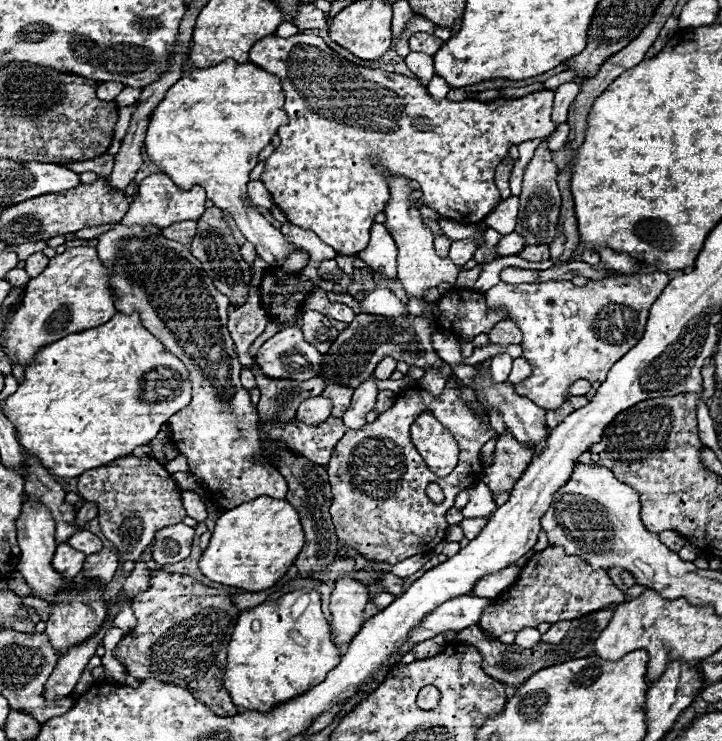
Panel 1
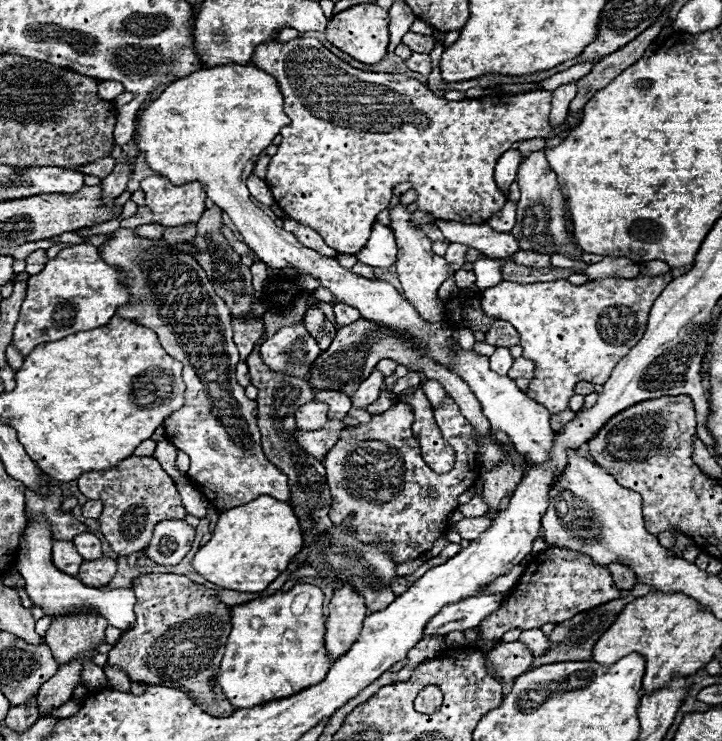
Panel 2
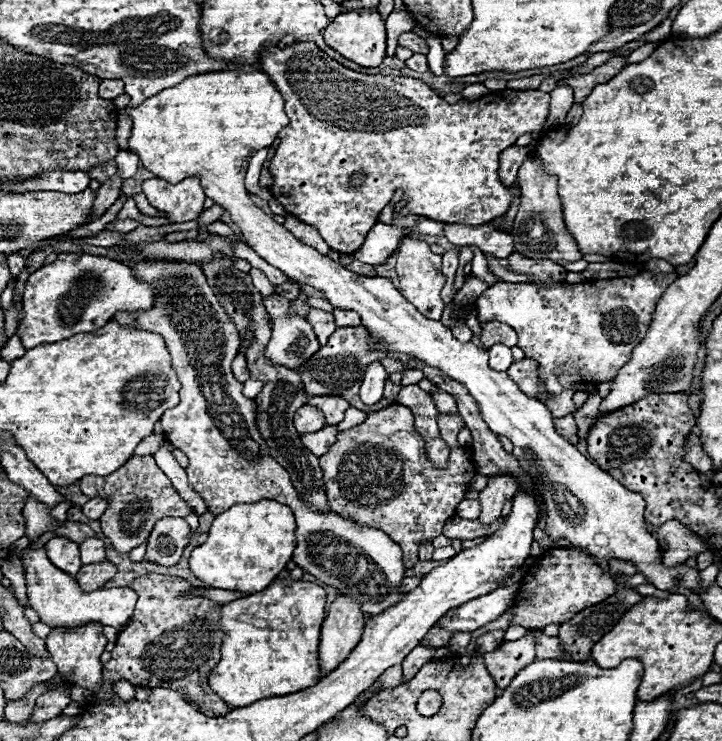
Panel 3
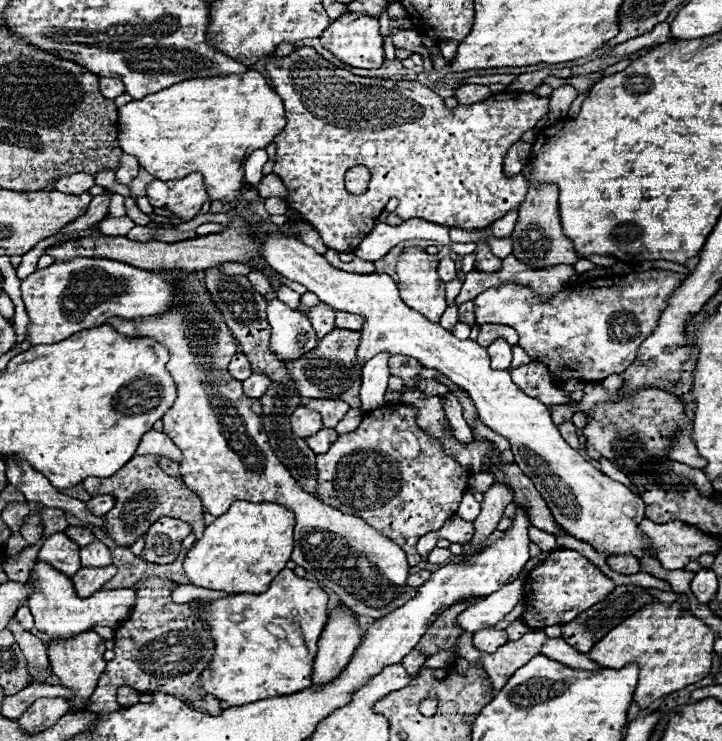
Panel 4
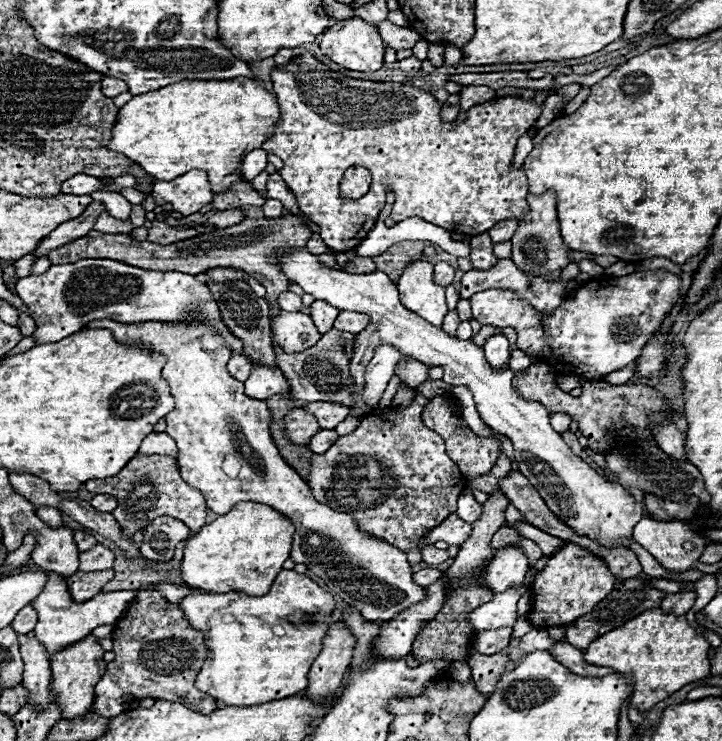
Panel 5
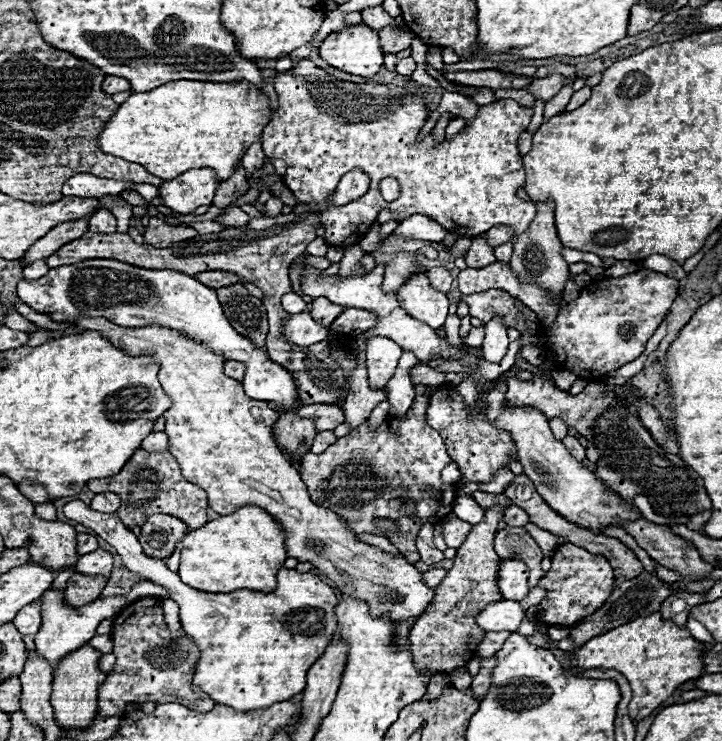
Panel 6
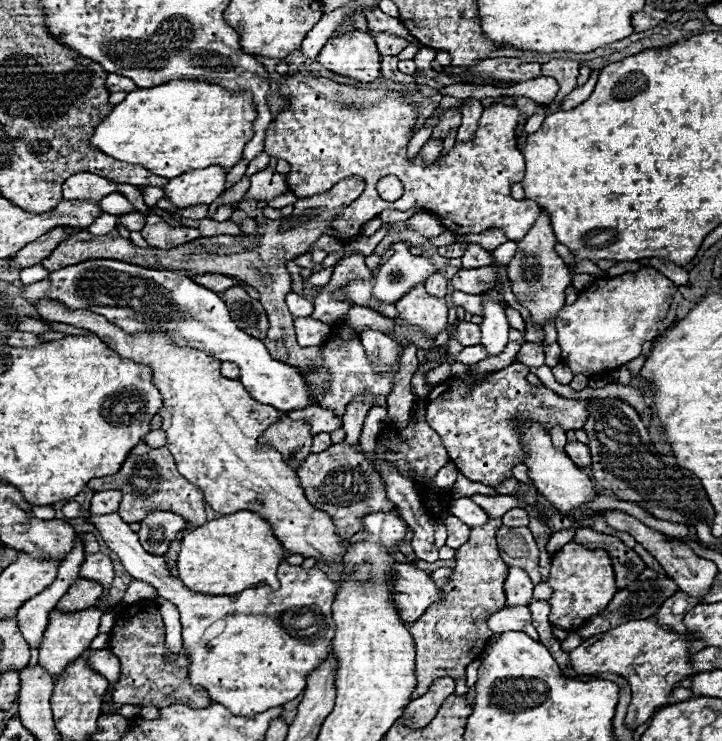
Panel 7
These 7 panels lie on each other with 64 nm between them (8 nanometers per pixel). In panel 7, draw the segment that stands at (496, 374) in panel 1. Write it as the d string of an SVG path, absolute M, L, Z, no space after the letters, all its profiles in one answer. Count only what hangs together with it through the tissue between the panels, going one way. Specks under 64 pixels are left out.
M488 292L482 294L482 308L484 308L482 324L480 324L482 346L488 350L488 356L496 356L508 344L510 324L506 320L504 306L498 300L490 298Z

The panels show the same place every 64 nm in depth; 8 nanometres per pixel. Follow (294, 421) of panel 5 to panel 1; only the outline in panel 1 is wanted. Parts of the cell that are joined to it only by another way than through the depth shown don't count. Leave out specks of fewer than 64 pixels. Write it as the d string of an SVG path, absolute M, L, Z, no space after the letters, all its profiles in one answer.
M314 396L300 404L296 418L302 420L304 424L322 424L328 420L330 410L332 410L332 402L328 398Z

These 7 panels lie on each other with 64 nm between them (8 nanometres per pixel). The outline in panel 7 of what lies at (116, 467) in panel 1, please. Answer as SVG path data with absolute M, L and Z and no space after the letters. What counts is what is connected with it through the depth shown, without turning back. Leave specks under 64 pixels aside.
M138 442L130 450L130 454L126 456L122 468L114 476L92 478L88 482L88 486L94 492L106 490L106 488L118 488L124 494L118 514L128 524L140 522L142 516L146 516L150 512L158 512L158 510L176 512L186 522L190 522L194 526L202 526L206 522L206 514L204 514L204 494L202 494L202 490L198 486L194 486L192 482L188 482L176 470L176 462L170 456L170 452L168 452L166 446L162 446L162 448L150 448L146 442Z

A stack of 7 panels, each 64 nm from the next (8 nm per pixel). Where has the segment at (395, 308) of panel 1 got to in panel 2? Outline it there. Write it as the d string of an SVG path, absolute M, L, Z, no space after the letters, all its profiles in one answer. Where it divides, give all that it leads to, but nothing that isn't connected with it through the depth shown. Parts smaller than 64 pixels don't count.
M226 64L192 72L170 84L156 100L150 100L138 110L136 144L146 158L146 164L160 176L166 176L172 184L182 186L200 182L208 198L232 218L244 242L264 264L272 268L292 268L298 276L312 274L334 294L338 304L352 306L360 310L364 320L374 320L374 324L382 324L392 332L408 336L408 340L418 344L428 358L462 378L480 400L482 412L490 420L492 434L498 430L506 432L514 450L528 456L524 458L526 466L532 468L550 458L556 436L550 428L550 412L542 404L530 400L514 380L492 372L486 356L478 356L474 350L462 350L452 340L452 328L446 326L446 322L422 320L414 306L400 296L390 282L356 276L342 268L336 258L320 256L316 250L302 246L290 232L276 226L272 218L252 204L246 178L254 168L254 158L272 144L280 128L288 122L290 118L284 114L284 98L270 74L252 64Z

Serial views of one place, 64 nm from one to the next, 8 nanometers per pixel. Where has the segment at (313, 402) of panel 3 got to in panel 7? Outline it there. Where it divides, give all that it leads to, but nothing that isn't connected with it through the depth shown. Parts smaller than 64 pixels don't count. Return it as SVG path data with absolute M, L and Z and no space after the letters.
M304 408L302 412L288 412L288 418L292 420L306 420L310 424L310 432L316 436L320 432L334 432L342 428L342 420L334 416L334 412L328 412L326 408Z

